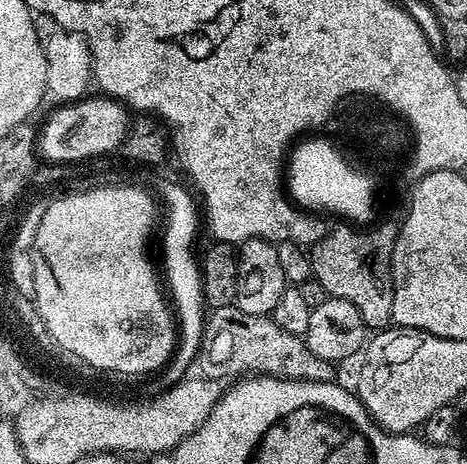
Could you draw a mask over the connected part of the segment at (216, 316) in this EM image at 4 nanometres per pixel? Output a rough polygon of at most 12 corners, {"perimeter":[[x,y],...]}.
{"perimeter":[[236,305],[206,315],[204,375],[333,382],[336,363]]}

